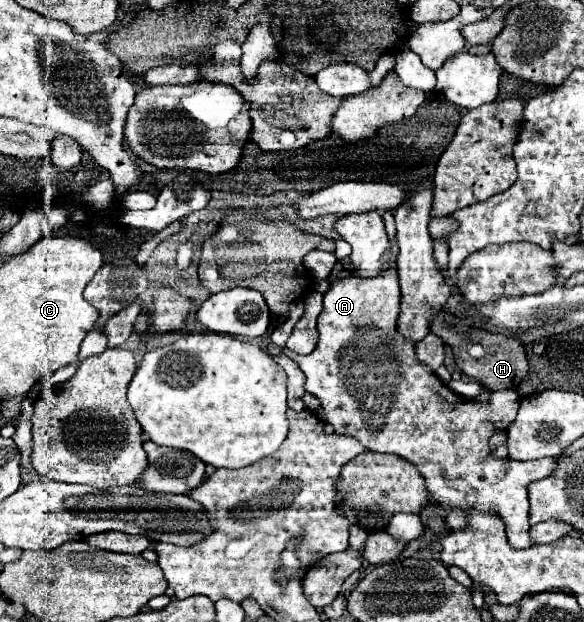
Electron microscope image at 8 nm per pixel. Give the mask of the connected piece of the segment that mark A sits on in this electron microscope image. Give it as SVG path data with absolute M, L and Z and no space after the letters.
M396 268L384 270L376 278L364 278L350 274L330 284L328 292L324 294L324 310L318 316L318 332L320 340L316 348L308 356L298 356L290 352L285 343L290 337L294 326L304 313L304 306L293 302L289 306L289 316L271 335L271 341L280 346L288 358L292 358L300 370L306 374L306 392L314 394L326 412L326 422L334 426L334 432L348 434L360 440L368 450L380 454L396 454L406 458L408 462L416 464L420 474L426 480L428 498L436 500L440 508L434 512L434 518L428 522L430 528L436 532L444 532L444 508L476 508L488 510L494 508L506 522L506 534L512 548L528 548L532 542L528 538L528 484L548 478L550 472L556 470L558 458L540 458L532 462L516 462L516 460L496 460L490 458L488 438L494 430L508 428L510 422L516 418L518 410L518 392L516 390L500 390L492 392L488 404L472 402L468 398L456 396L450 392L446 384L434 372L428 372L420 360L416 360L416 348L412 340L404 340L400 330L396 330L396 320L400 316L400 286Z

